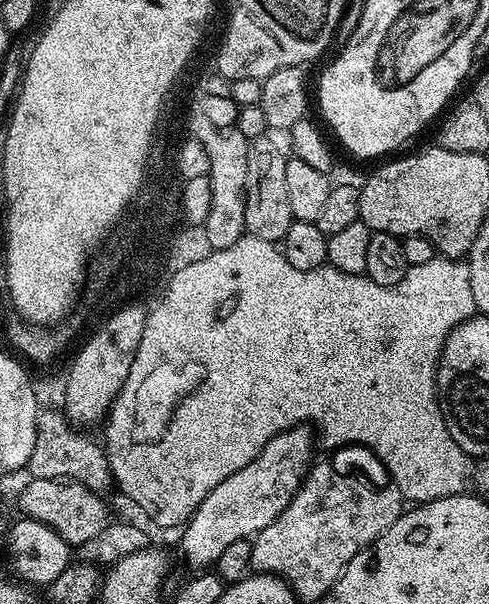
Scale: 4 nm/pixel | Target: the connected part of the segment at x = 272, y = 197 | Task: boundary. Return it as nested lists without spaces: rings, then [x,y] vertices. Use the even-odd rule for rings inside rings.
[[[268,136],[257,138],[248,148],[246,188],[244,189],[244,203],[246,204],[244,228],[255,238],[279,243],[286,236],[294,219],[290,212],[290,200],[286,193],[288,158],[270,139],[271,137]]]

